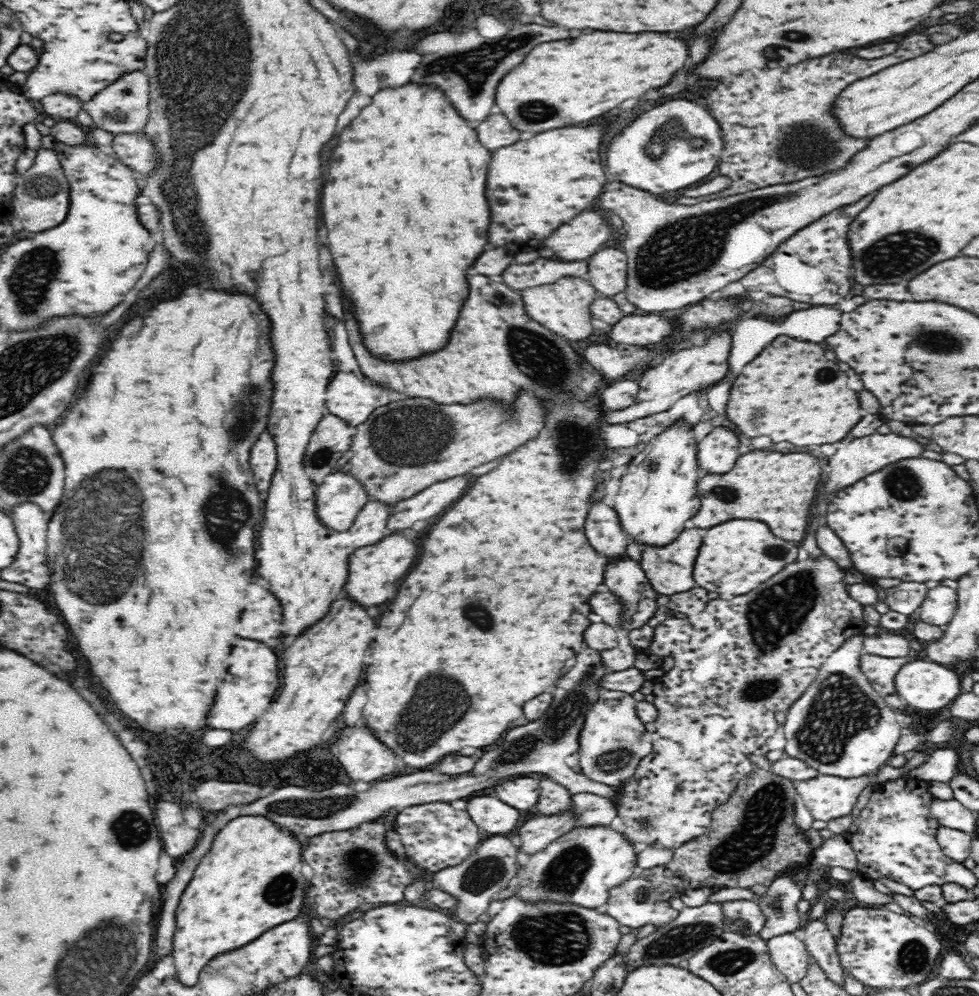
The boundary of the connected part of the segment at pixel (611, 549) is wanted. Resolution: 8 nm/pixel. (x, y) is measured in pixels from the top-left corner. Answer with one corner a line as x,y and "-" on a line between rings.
603,499
592,502
588,508
586,536
590,538
590,544
602,552
602,556
608,556
608,560
626,553
629,538
622,527
620,515

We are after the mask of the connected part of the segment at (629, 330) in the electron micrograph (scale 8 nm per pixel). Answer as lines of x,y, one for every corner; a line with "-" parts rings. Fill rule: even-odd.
657,313
629,314
605,332
618,344
651,345
667,339
674,332
674,323

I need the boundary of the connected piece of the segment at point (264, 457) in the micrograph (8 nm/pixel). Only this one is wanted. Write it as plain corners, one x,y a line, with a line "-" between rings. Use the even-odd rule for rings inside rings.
268,431
262,432
250,448
250,464
258,490
269,488
273,472
276,470
276,445

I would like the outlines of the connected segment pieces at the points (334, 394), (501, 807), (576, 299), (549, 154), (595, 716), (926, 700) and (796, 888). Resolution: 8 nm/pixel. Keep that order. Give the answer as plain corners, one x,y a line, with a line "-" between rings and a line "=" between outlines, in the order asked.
336,370
326,392
327,412
334,413
356,427
380,405
386,405
396,390
364,375
=
474,796
466,800
466,810
470,818
491,835
513,832
520,820
520,812
516,808
490,796
=
586,277
560,278
554,284
546,284
540,288
526,288
519,295
524,300
524,310
534,322
566,340
582,340
588,338
592,332
596,332
592,326
591,313
596,289
=
604,124
556,128
493,151
486,181
491,219
487,242
504,248
510,256
536,251
572,216
588,211
611,179
600,159
606,134
=
600,689
598,700
584,715
580,729
579,764
586,777
620,787
635,774
639,760
653,752
653,742
646,723
636,711
636,700
631,694
=
914,656
914,660
901,666
898,674
894,676
894,687
907,705
918,710
936,711
952,704
960,695
961,677
960,671
=
793,877
774,879
767,893
762,895
760,907
766,915
766,926
758,935
765,941
786,933
799,933
800,916
796,905
802,899
802,886
796,885

